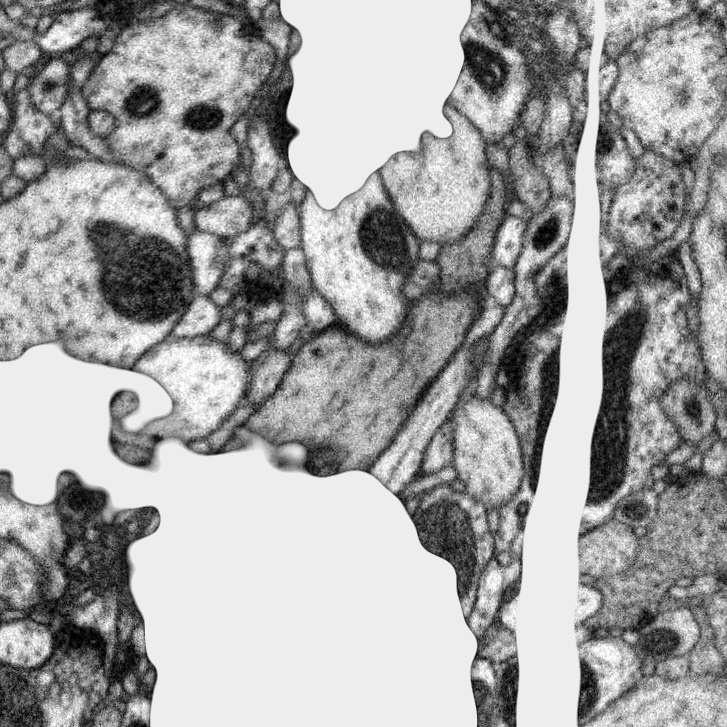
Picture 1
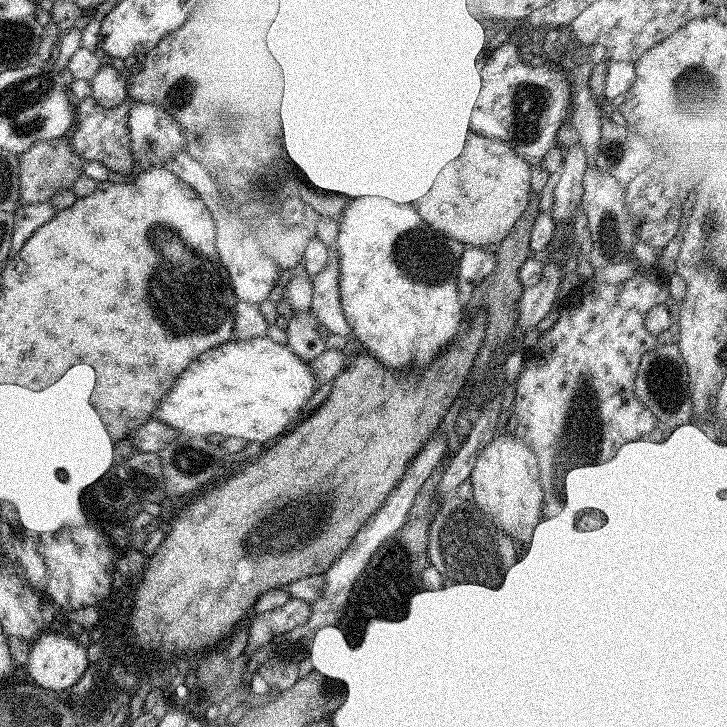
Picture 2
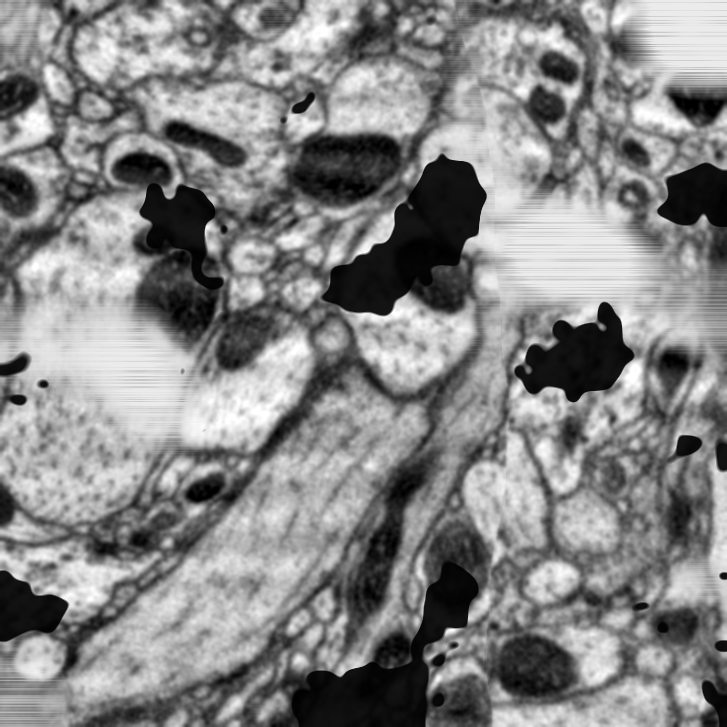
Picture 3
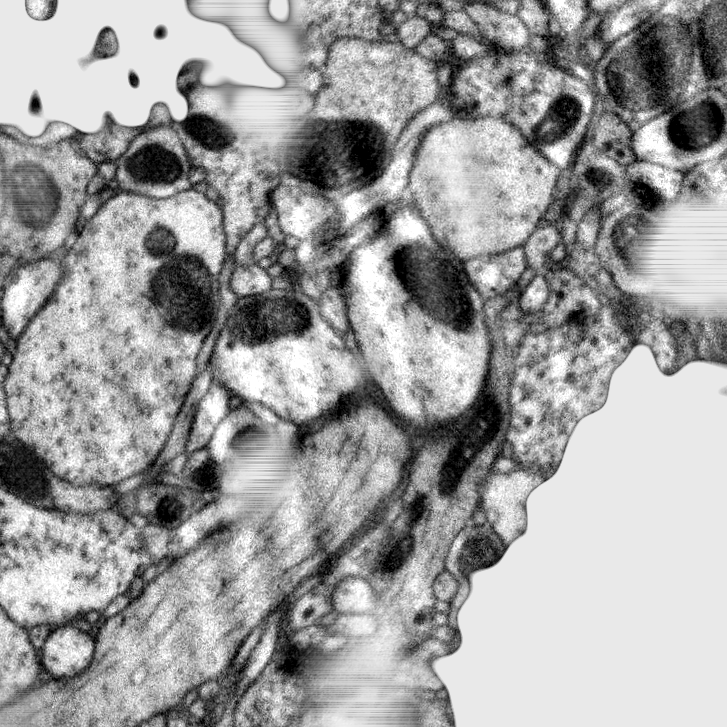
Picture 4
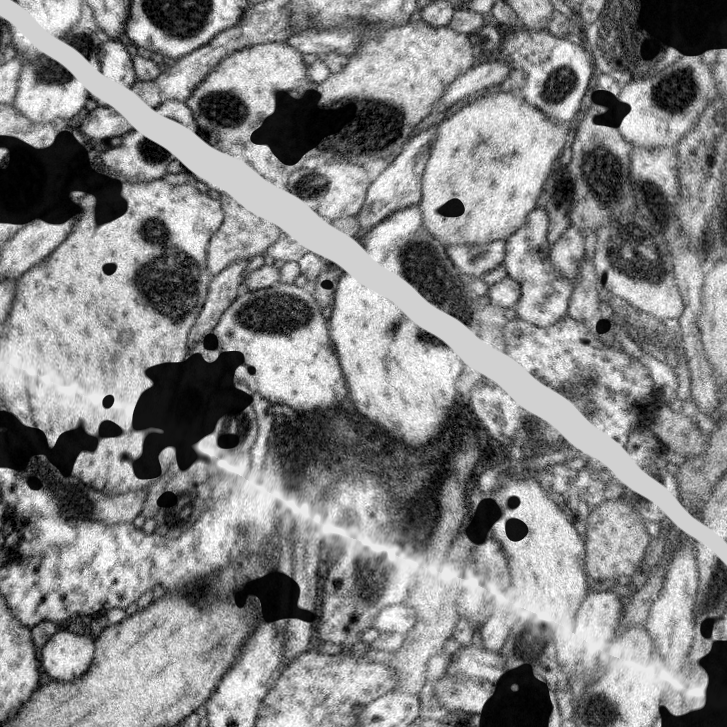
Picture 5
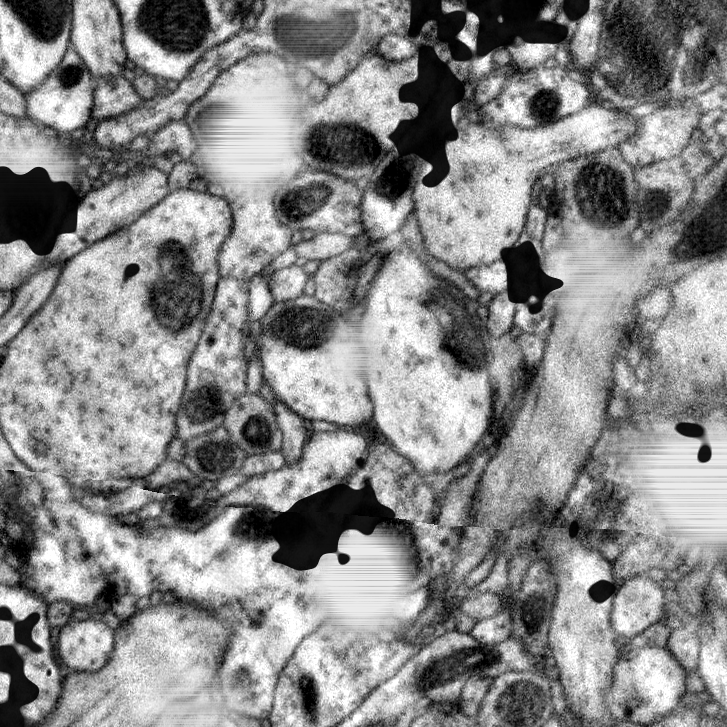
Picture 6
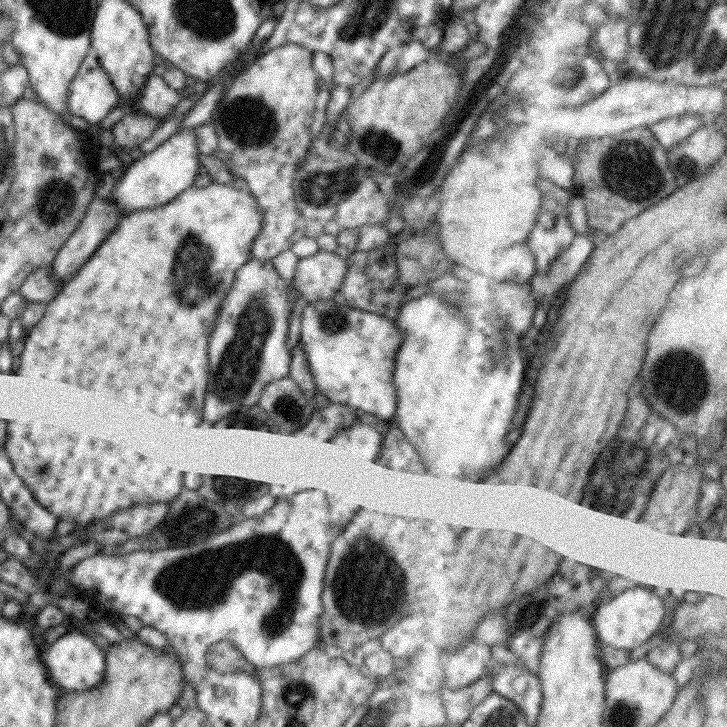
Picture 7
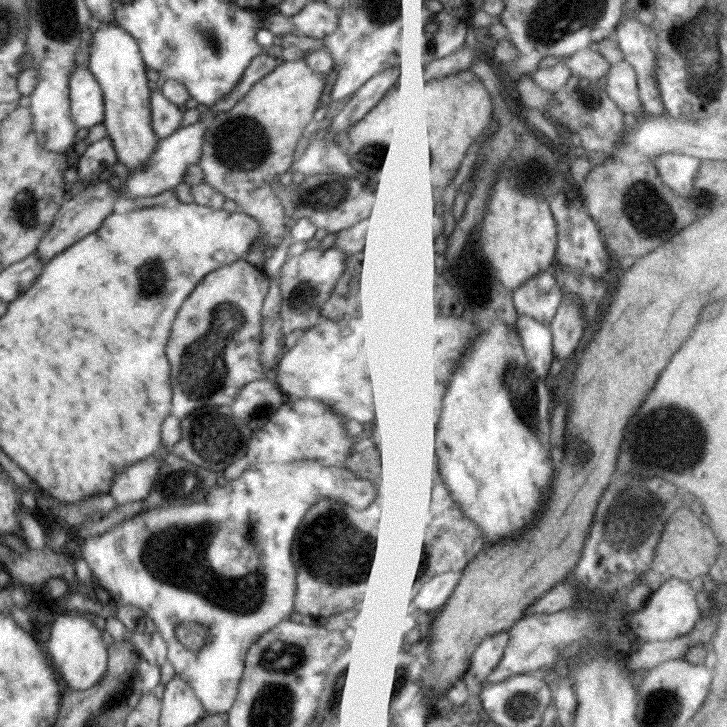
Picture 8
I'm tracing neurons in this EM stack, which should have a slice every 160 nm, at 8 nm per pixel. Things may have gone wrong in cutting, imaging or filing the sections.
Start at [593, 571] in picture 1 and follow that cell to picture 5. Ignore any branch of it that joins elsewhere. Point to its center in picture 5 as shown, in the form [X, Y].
[616, 535]

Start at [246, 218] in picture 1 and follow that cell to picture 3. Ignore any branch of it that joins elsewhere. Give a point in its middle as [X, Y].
[303, 233]

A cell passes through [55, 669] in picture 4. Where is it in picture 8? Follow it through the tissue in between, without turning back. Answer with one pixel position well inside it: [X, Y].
[77, 651]

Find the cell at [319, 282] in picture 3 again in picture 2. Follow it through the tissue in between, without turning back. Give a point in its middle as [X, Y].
[302, 338]

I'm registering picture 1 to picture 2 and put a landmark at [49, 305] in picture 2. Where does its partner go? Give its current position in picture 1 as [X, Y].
[1, 320]

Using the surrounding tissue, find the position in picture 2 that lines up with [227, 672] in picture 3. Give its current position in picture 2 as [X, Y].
[216, 651]

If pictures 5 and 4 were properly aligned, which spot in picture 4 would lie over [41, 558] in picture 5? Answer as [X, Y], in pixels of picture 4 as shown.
[32, 555]

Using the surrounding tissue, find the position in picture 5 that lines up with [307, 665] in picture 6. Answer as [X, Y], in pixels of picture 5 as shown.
[294, 697]

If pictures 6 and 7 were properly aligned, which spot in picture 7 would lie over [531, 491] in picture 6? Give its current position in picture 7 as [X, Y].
[552, 464]

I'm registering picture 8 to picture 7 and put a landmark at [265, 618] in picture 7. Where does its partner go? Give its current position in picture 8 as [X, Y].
[235, 590]

